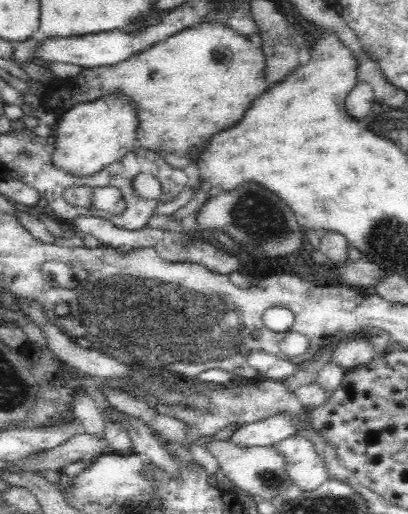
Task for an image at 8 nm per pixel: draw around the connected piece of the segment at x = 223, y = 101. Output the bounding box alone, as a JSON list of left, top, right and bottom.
[43,22,265,159]

